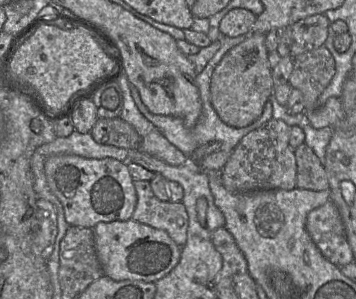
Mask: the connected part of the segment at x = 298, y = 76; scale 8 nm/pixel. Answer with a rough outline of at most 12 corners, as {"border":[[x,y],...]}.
{"border":[[325,46],[296,56],[288,83],[305,111],[335,75]]}

